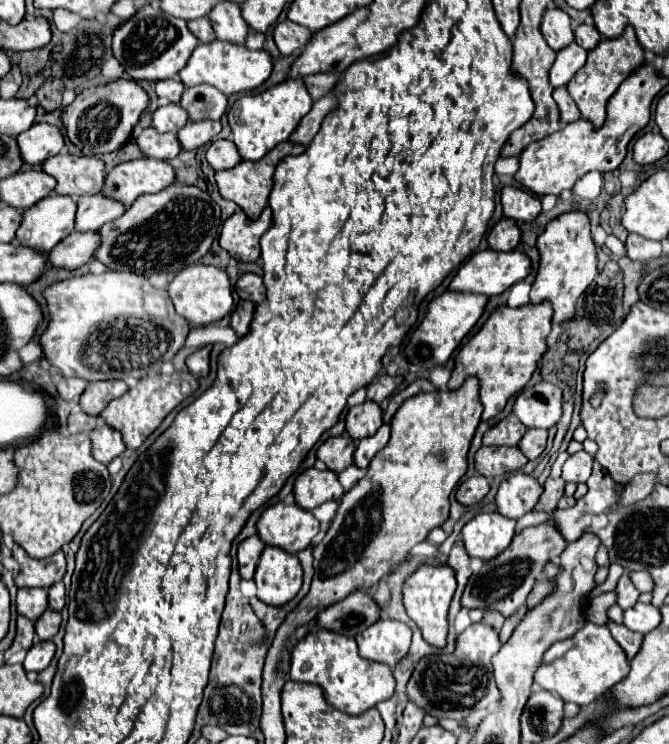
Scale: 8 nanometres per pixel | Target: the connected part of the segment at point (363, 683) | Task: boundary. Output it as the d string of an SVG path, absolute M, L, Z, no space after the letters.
M324 628L310 630L304 638L298 640L292 650L290 678L294 682L308 682L320 686L324 690L326 702L346 714L362 714L378 702L390 698L396 684L390 666L360 658L354 638Z

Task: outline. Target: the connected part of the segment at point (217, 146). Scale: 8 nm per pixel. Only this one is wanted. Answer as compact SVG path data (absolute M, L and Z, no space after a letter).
M216 140L210 144L210 148L206 152L206 160L210 162L210 166L214 170L228 170L228 168L234 168L242 158L240 158L234 142Z

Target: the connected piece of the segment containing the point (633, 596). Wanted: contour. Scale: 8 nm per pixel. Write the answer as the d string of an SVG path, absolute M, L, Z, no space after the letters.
M624 574L616 586L616 594L618 594L618 606L622 610L628 610L630 606L634 606L638 602L640 592L634 588L634 584L628 580L628 576Z

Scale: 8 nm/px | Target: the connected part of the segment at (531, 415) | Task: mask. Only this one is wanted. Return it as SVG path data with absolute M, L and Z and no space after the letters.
M538 382L516 394L514 416L526 428L550 428L562 416L562 390L550 382Z

